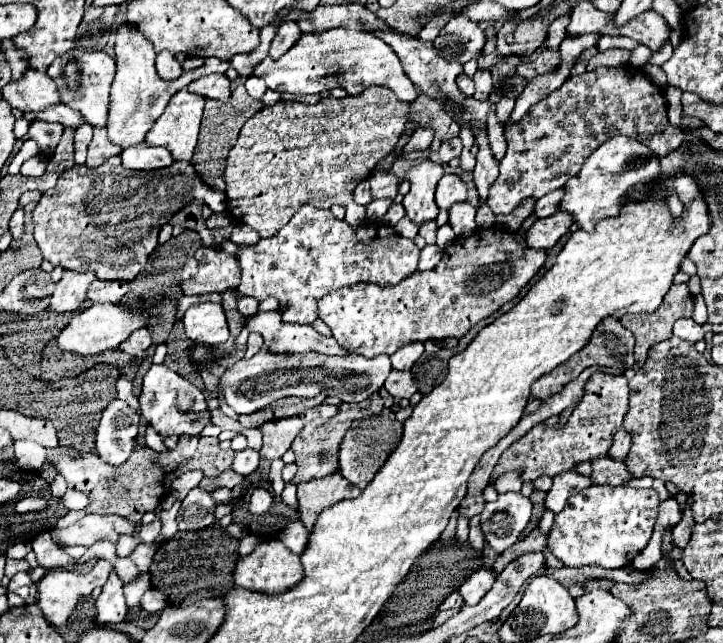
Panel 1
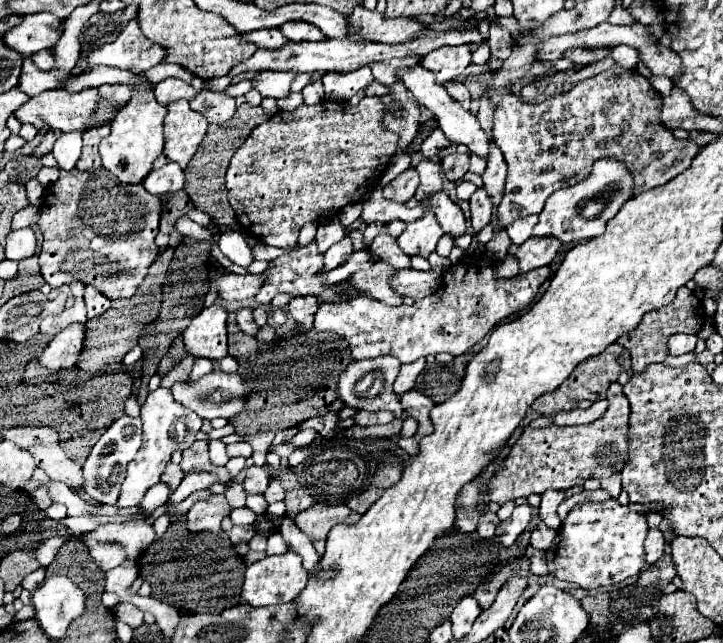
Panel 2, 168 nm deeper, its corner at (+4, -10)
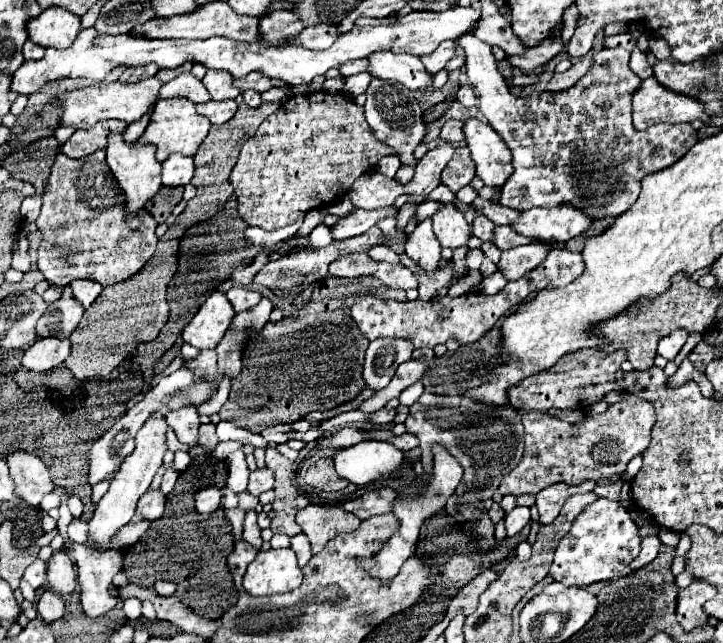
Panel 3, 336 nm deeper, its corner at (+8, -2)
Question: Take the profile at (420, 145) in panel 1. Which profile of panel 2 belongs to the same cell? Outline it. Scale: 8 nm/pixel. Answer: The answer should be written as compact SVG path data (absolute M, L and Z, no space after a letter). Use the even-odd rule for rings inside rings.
M435 129L435 131L423 141L419 155L421 155L423 159L431 159L431 157L435 157L435 155L437 155L443 147L447 147L447 145L451 145L451 141L445 139L445 135L441 133L441 129Z

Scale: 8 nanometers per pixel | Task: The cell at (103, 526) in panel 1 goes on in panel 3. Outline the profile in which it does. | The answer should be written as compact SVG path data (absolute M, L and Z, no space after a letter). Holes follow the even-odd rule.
M149 489L137 503L137 513L147 517L149 521L155 521L159 519L163 513L165 513L165 503L167 503L167 497L161 489Z

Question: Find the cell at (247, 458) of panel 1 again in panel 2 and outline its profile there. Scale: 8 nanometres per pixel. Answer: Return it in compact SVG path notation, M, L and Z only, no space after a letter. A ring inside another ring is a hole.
M257 465L247 467L247 475L243 481L243 489L247 493L263 493L267 485L269 485L269 473L265 471L265 467L257 467Z

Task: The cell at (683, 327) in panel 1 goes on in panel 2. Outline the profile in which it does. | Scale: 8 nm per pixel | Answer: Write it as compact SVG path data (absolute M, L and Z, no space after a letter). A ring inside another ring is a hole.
M671 335L669 339L669 355L683 355L683 353L689 353L695 349L695 341L697 337L695 335Z

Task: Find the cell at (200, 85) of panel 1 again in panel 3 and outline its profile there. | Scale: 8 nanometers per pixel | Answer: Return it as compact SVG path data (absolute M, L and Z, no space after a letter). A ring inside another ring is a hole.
M229 99L229 101L207 101L207 103L199 103L197 111L201 115L205 115L213 125L223 125L229 119L233 119L235 111L237 111L237 101Z

